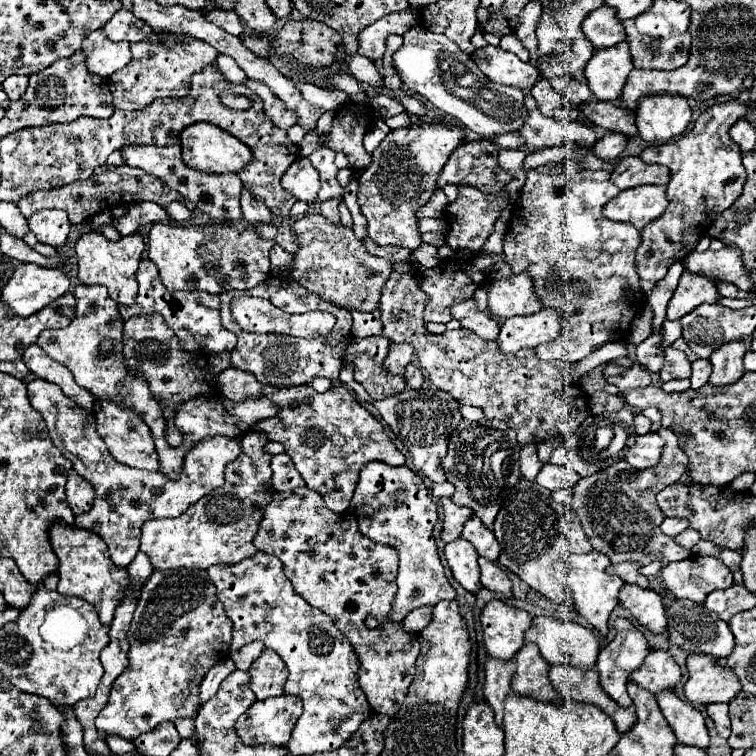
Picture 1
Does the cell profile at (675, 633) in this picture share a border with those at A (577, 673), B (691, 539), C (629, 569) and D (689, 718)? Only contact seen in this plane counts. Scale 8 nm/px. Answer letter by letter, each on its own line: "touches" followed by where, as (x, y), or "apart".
A: apart
B: apart
C: apart
D: apart

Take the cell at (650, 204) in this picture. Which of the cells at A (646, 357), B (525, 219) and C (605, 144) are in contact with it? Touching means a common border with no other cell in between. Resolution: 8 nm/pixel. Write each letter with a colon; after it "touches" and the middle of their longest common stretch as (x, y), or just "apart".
A: apart
B: touches (614, 219)
C: apart

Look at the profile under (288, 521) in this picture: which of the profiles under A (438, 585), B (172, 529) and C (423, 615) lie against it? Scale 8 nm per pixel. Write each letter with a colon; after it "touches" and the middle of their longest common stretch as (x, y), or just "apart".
A: touches (397, 561)
B: touches (260, 521)
C: touches (406, 629)

